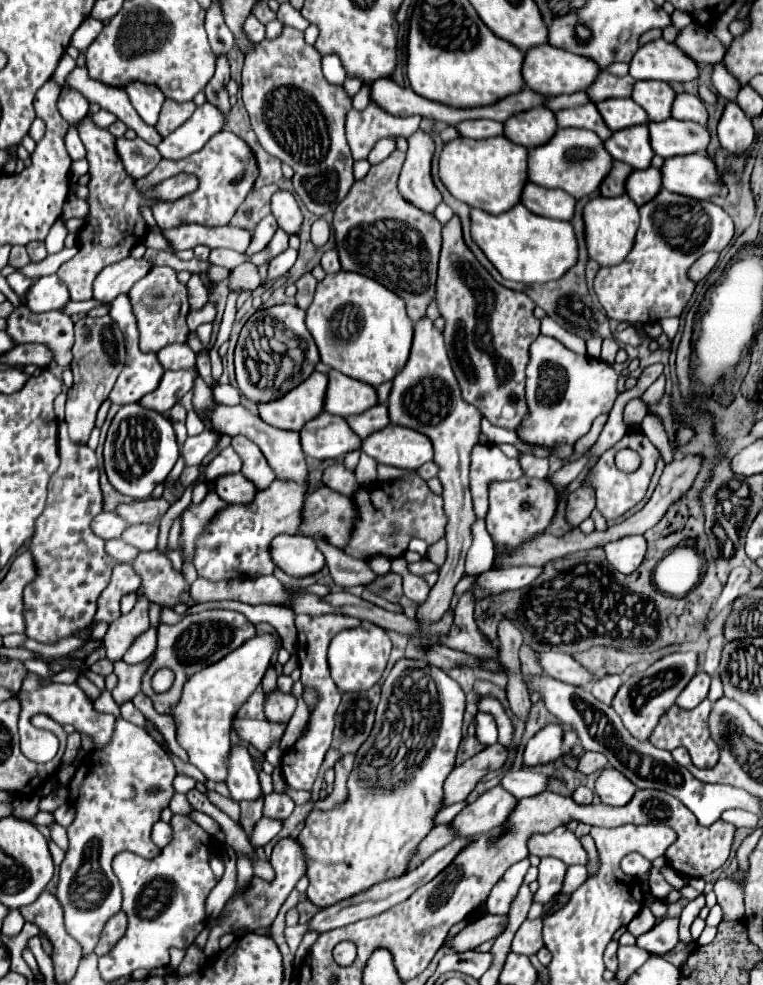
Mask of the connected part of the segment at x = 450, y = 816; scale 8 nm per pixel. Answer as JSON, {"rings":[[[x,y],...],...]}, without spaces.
{"rings":[[[458,802],[458,804],[450,804],[450,806],[444,806],[440,812],[438,812],[438,816],[436,816],[436,824],[440,826],[440,824],[448,824],[448,822],[452,822],[460,812],[462,812],[462,808],[466,806],[468,802]]]}

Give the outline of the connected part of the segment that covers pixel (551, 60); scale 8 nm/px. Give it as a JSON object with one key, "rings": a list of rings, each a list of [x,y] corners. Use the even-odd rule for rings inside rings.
{"rings":[[[550,44],[534,46],[524,54],[524,68],[522,78],[528,88],[534,88],[534,92],[542,92],[542,96],[560,96],[560,94],[572,94],[578,90],[586,90],[596,76],[600,68],[592,60],[584,56],[576,56],[572,52],[566,52],[564,48],[554,48]]]}

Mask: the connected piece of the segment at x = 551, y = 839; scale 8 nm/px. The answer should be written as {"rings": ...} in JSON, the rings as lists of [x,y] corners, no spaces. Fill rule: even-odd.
{"rings":[[[558,826],[548,834],[530,836],[528,852],[534,856],[554,856],[558,860],[578,860],[578,864],[586,864],[588,860],[580,840],[566,826]]]}

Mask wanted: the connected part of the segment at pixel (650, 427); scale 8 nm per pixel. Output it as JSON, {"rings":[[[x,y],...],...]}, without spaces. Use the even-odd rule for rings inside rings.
{"rings":[[[648,413],[641,423],[641,431],[660,450],[660,454],[664,456],[664,462],[670,464],[672,462],[672,450],[668,446],[668,437],[660,418]]]}

